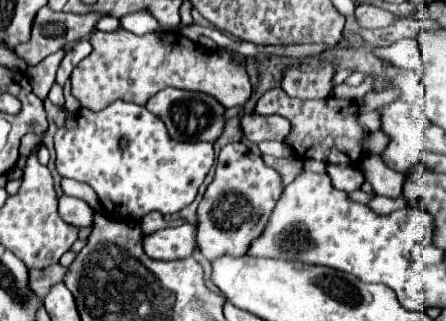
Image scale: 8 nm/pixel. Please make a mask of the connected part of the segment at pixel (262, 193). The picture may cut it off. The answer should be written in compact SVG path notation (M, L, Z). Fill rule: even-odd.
M242 141L228 143L222 147L218 155L214 181L208 185L204 199L198 205L198 249L200 253L212 261L222 253L230 255L246 255L252 241L258 239L272 215L274 205L278 203L284 191L282 179L276 169L264 165L262 157L256 155Z

